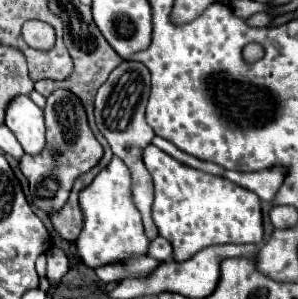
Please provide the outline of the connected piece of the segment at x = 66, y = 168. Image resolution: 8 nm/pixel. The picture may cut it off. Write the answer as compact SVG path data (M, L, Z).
M55 90L51 96L47 96L43 112L45 112L47 144L37 156L29 158L25 154L19 160L19 168L29 182L33 204L45 214L53 214L65 206L77 176L89 172L101 160L103 146L97 142L87 124L87 114L81 100L75 94L69 94L69 90Z

